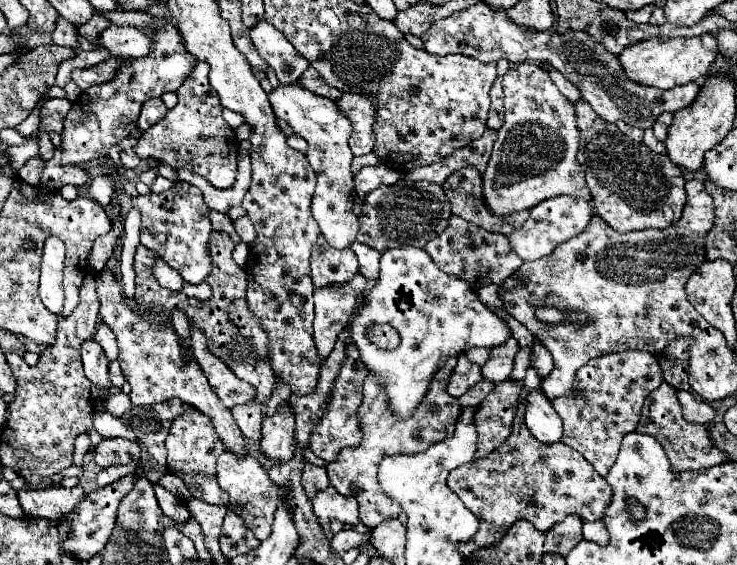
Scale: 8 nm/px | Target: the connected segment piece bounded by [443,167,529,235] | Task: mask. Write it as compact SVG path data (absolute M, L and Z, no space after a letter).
M465 167L449 175L443 183L443 191L451 203L451 211L461 219L477 223L479 227L495 233L509 235L525 223L529 211L511 215L495 215L483 197L483 177L475 167Z

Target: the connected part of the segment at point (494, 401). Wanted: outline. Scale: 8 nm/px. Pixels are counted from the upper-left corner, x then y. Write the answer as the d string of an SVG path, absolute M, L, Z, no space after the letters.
M505 379L493 387L487 399L483 399L475 415L477 433L479 433L477 439L479 447L475 457L489 455L511 435L521 391L523 391L523 381Z

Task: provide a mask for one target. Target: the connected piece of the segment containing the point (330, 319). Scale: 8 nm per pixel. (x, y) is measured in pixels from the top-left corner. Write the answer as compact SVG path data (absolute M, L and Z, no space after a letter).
M357 273L349 283L315 289L315 343L321 361L329 357L337 335L347 327L357 299L365 293L367 279Z

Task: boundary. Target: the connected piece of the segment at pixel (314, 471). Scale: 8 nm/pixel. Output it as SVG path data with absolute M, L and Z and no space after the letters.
M317 465L305 467L301 485L303 485L303 489L305 489L305 493L307 493L309 499L313 499L321 489L329 487L329 479L323 473L325 473L325 467L317 467Z

